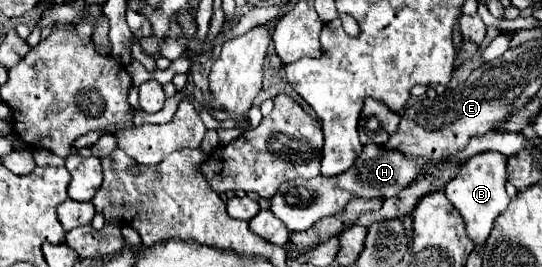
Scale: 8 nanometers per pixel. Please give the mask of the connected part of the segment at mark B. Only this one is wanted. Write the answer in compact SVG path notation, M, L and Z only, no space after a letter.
M493 151L479 153L465 163L465 167L461 169L461 173L455 179L451 179L443 185L447 199L453 203L453 207L463 217L467 237L473 241L475 249L481 249L485 245L485 239L491 233L493 221L509 205L509 197L507 197L505 185L503 185L505 165L507 165L507 157L501 153L493 153Z

